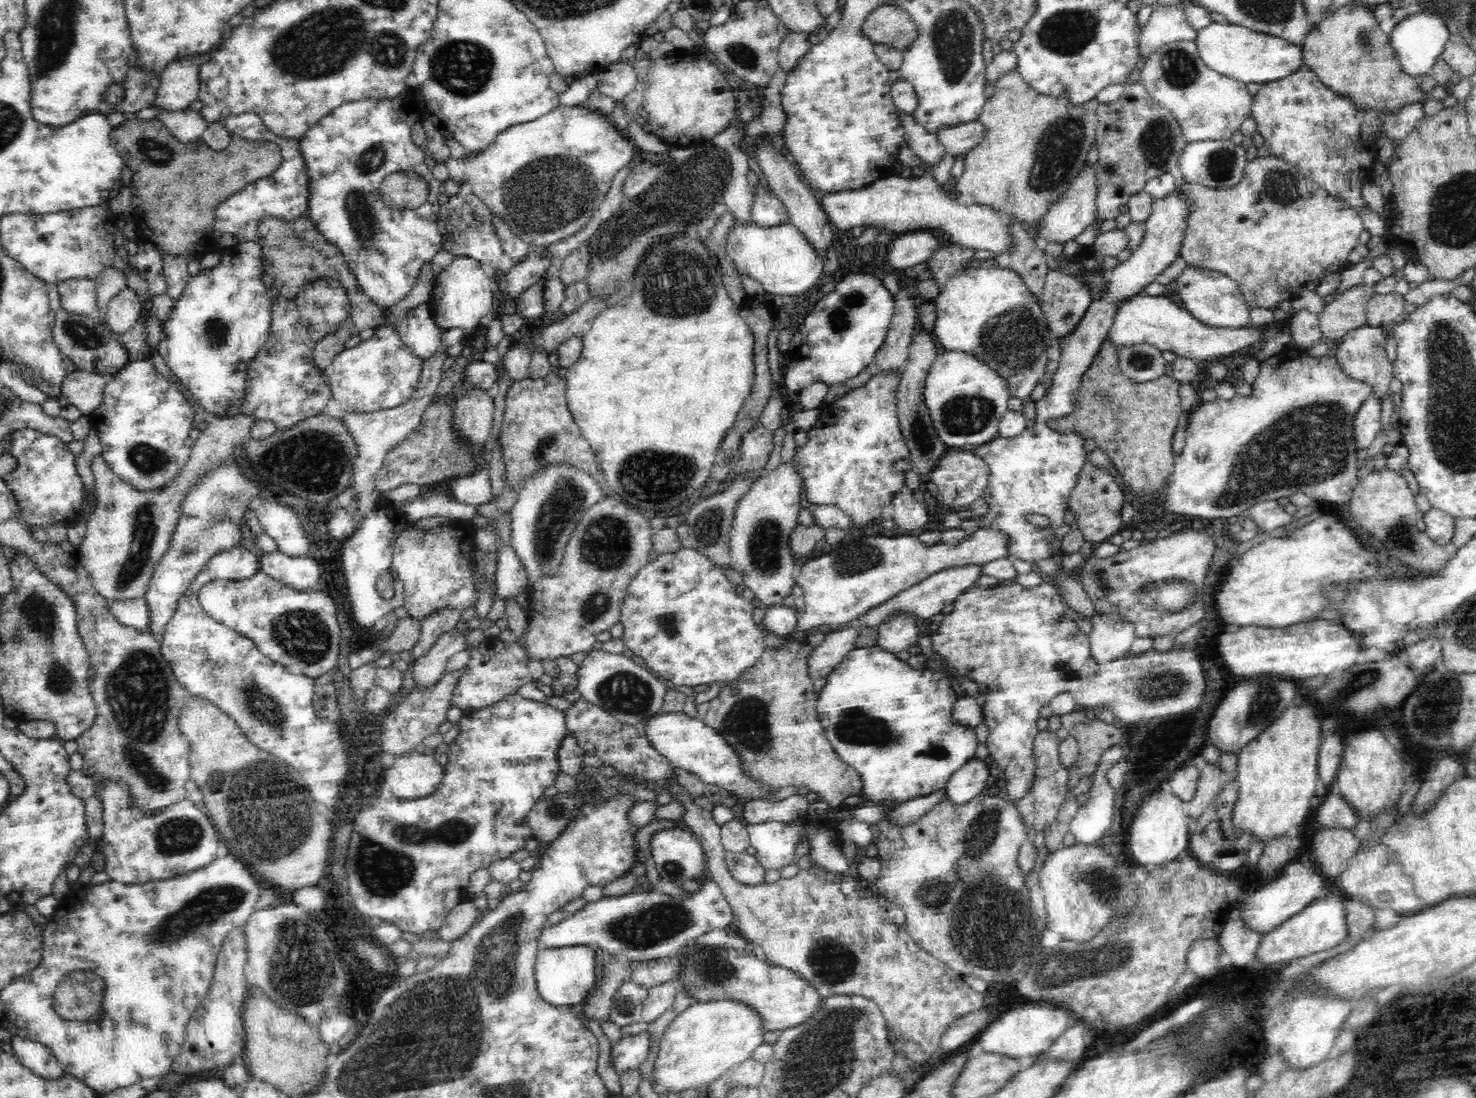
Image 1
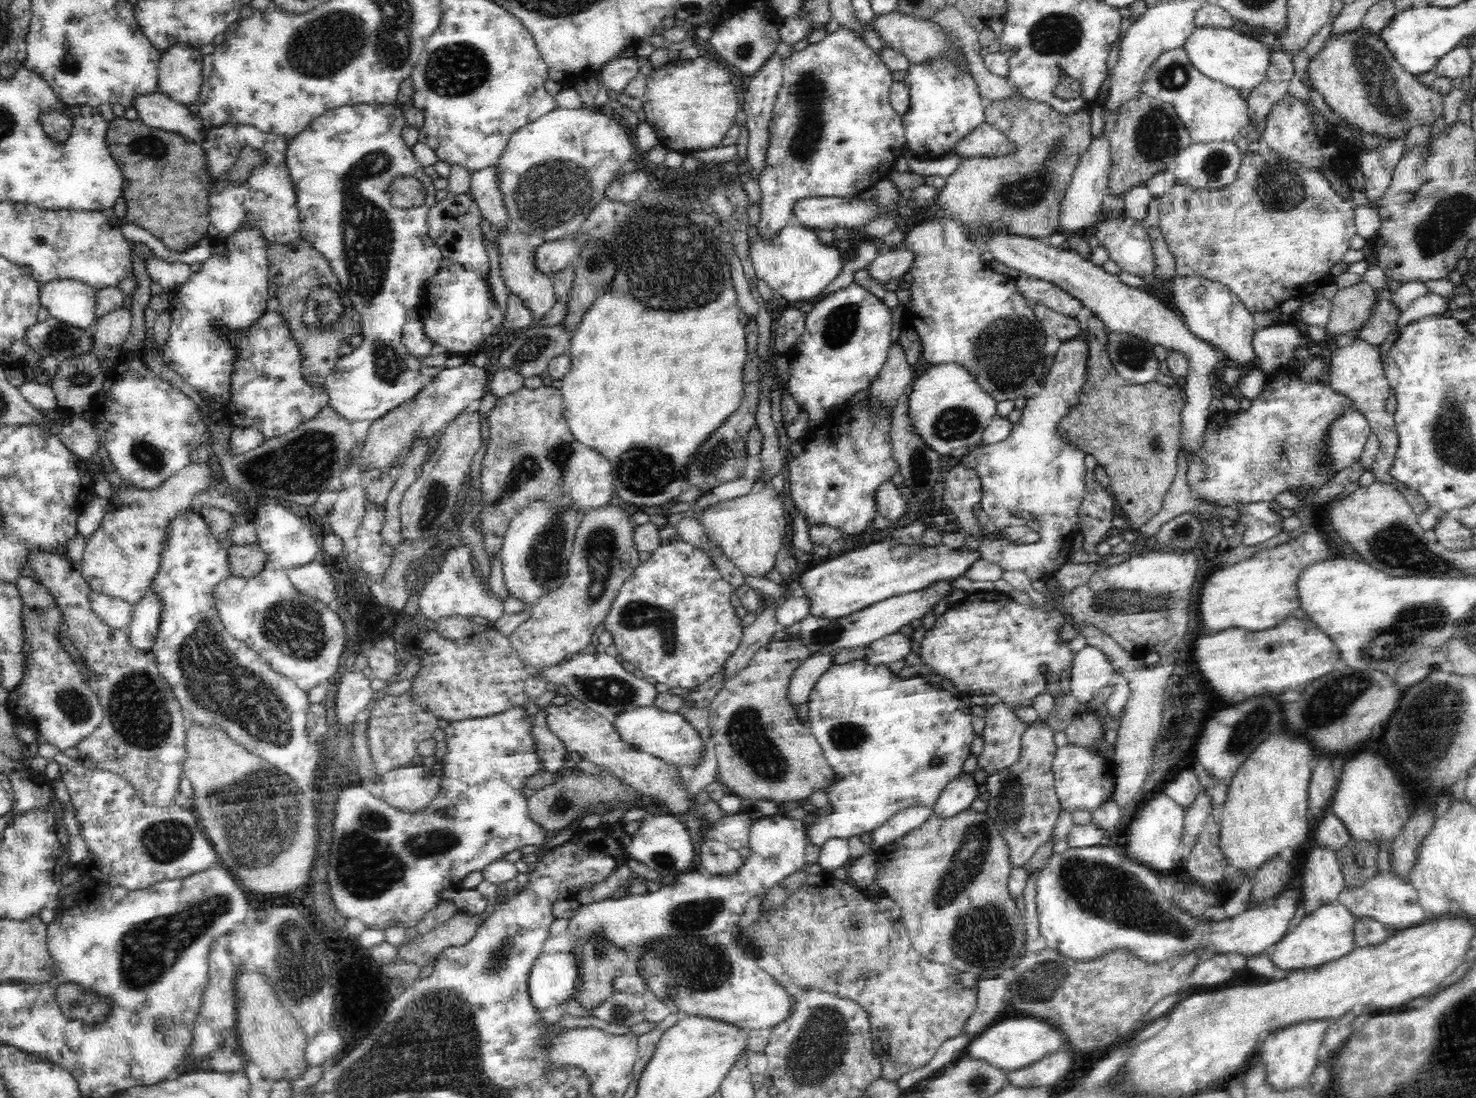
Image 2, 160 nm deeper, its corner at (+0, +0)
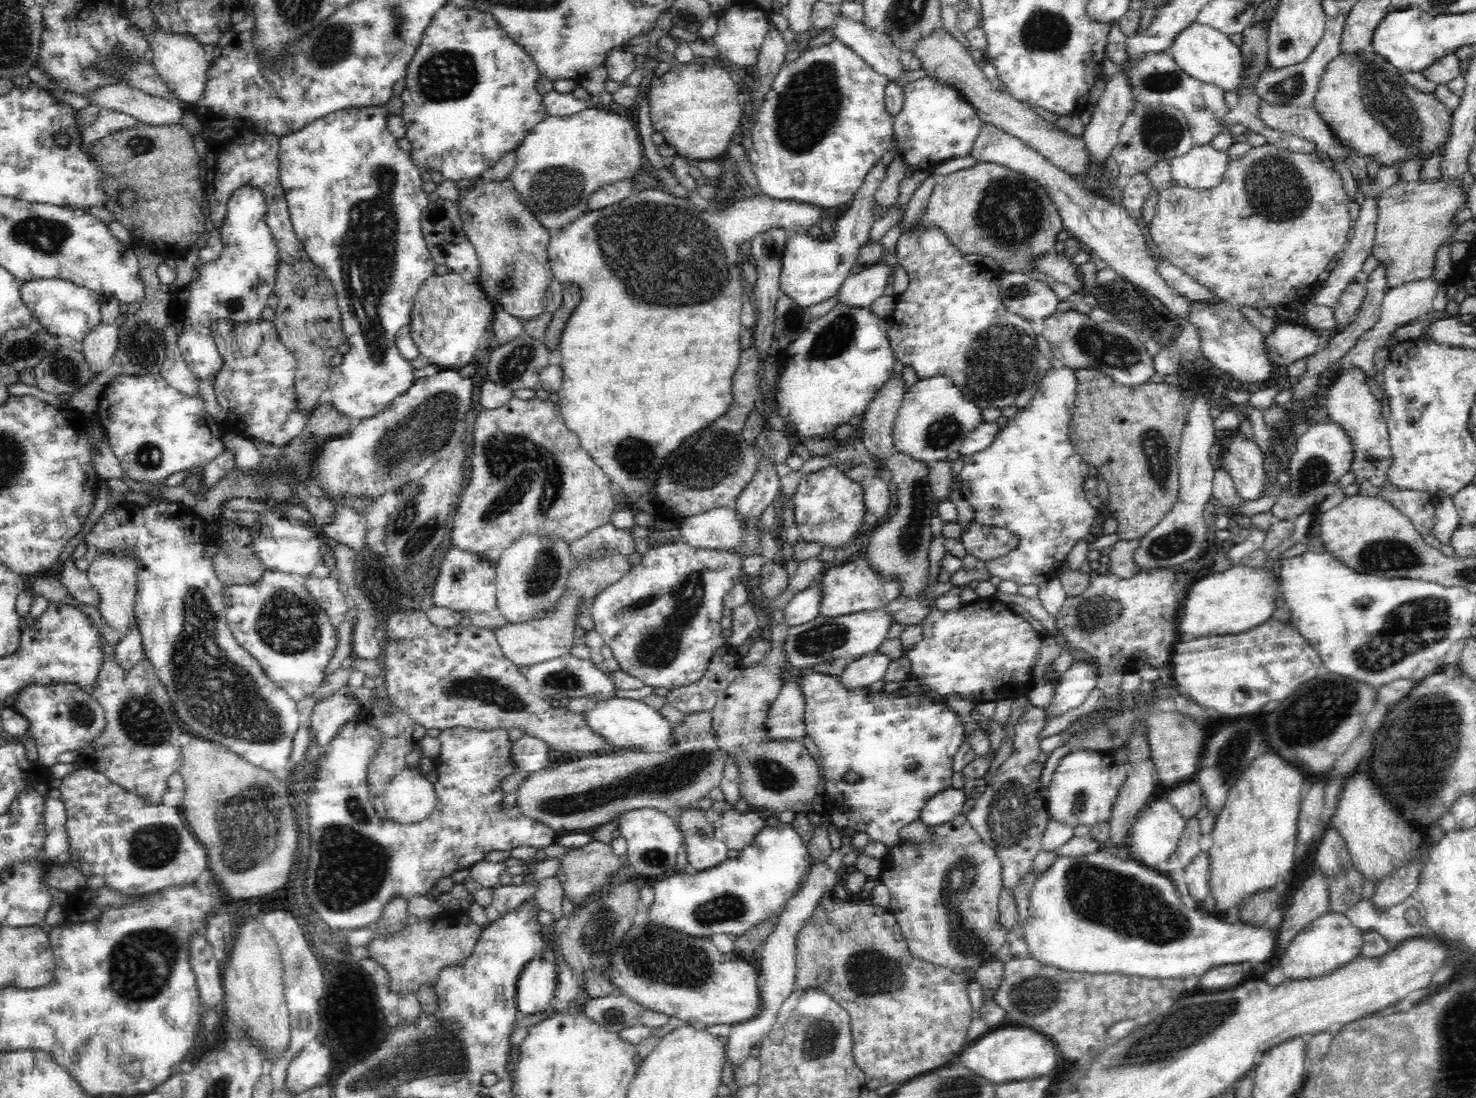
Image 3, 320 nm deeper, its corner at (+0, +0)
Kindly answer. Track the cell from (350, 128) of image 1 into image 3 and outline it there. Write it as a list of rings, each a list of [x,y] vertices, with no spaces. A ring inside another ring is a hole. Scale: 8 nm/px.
[[[385,105],[364,106],[358,108],[342,108],[338,112],[330,112],[324,118],[318,118],[310,122],[304,128],[294,131],[289,135],[279,138],[279,169],[282,188],[287,200],[289,217],[293,224],[298,240],[302,241],[305,254],[310,260],[324,271],[324,274],[332,281],[336,296],[337,305],[341,312],[342,332],[346,335],[347,343],[350,344],[350,351],[343,354],[341,364],[332,369],[329,381],[329,390],[332,394],[331,403],[344,416],[348,416],[352,422],[359,423],[362,420],[370,419],[384,411],[388,404],[392,404],[400,395],[406,394],[414,386],[414,367],[410,360],[406,360],[395,344],[397,332],[411,321],[411,310],[414,304],[414,295],[423,285],[423,282],[434,275],[436,263],[432,260],[429,248],[424,240],[424,233],[421,227],[421,212],[428,206],[428,193],[422,190],[422,170],[414,164],[406,151],[401,151],[396,143],[398,139],[392,136],[388,129],[389,108]]]

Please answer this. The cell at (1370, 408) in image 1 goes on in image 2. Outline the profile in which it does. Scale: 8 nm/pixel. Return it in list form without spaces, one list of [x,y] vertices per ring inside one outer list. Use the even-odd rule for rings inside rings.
[[[1348,411],[1329,428],[1330,459],[1333,468],[1342,470],[1358,462],[1369,440],[1371,430],[1360,411]]]

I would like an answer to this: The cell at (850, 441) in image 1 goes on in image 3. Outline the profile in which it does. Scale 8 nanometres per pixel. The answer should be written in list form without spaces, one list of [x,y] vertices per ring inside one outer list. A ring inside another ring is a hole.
[[[835,466],[810,472],[801,478],[798,492],[794,496],[794,506],[796,506],[798,540],[819,542],[823,548],[830,548],[840,553],[849,548],[856,534],[861,532],[867,512],[861,484],[856,480],[850,480]]]

